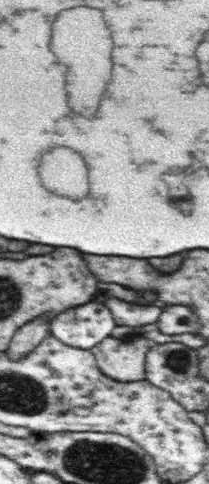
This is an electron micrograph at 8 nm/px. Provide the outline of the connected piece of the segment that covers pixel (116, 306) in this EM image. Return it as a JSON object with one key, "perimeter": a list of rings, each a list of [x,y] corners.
{"perimeter":[[[110,298],[106,306],[110,308],[118,326],[130,326],[130,328],[156,324],[160,320],[160,314],[164,312],[164,308],[160,306],[142,306],[142,308],[130,306],[128,302],[122,302],[120,298]]]}

